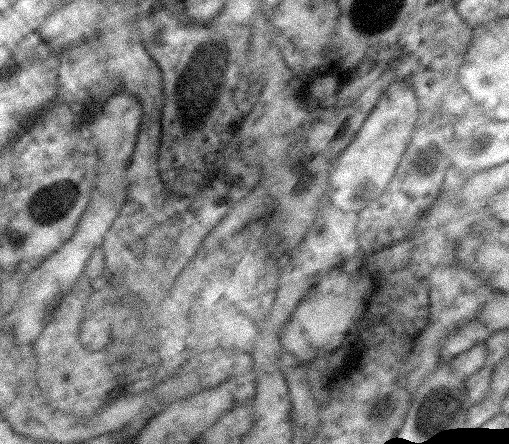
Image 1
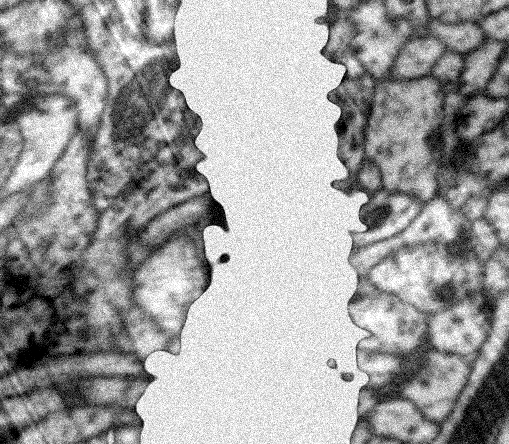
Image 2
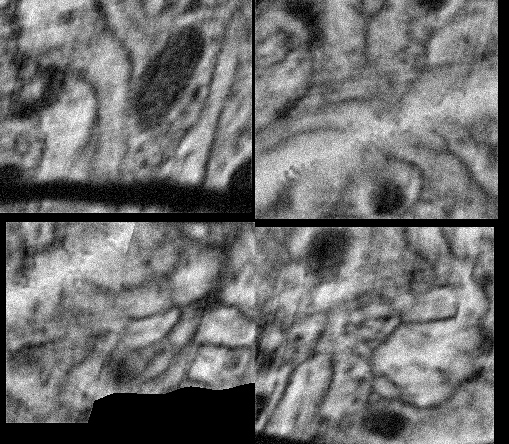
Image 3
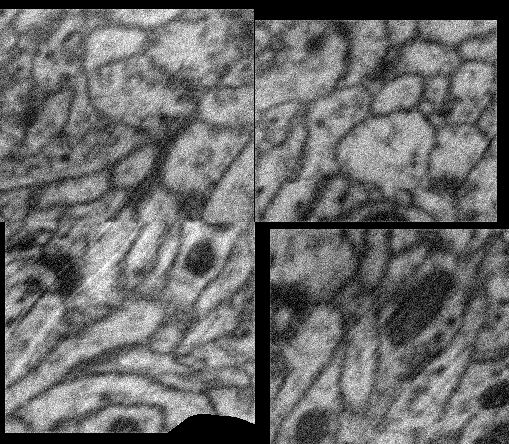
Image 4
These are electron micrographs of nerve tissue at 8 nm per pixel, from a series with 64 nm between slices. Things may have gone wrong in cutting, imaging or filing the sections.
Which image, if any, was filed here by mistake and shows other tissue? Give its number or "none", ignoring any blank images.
none

